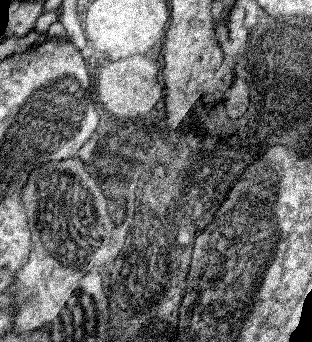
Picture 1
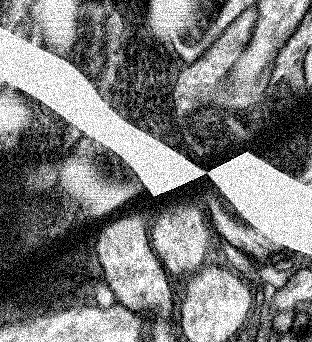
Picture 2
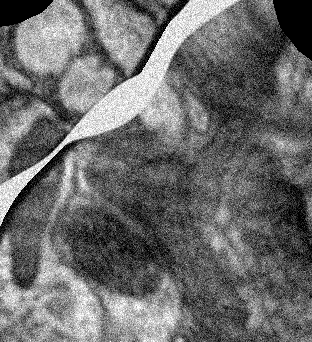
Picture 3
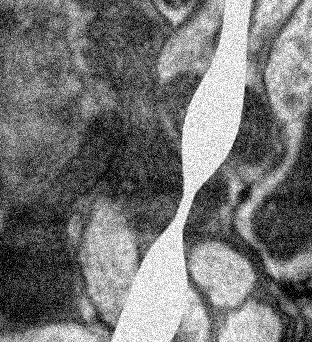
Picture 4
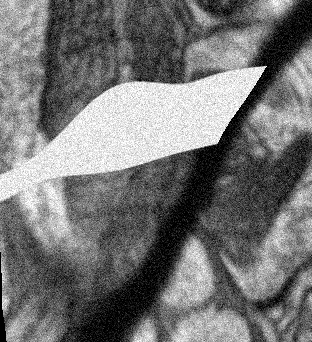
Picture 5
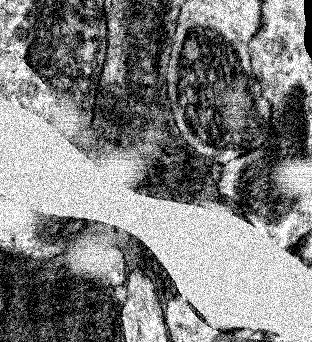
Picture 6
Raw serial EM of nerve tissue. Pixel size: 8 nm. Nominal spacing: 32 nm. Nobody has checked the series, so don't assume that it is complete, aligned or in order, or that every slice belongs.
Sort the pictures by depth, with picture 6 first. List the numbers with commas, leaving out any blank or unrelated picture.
6, 5, 1, 3, 4, 2

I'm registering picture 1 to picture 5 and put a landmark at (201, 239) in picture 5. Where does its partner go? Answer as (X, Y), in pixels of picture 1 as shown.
(99, 97)

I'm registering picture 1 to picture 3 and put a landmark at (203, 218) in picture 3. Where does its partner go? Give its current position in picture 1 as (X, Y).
(188, 215)

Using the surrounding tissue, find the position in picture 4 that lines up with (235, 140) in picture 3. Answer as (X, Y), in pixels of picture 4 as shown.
(52, 196)

